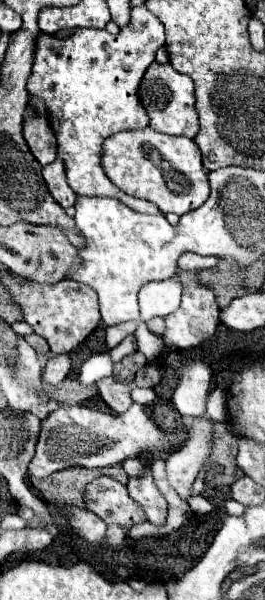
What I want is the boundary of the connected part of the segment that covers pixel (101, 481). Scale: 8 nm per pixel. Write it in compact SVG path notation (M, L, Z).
M98 477L86 485L84 505L88 511L104 519L106 525L118 525L126 531L146 521L142 507L132 497L128 497L126 485L110 477Z

